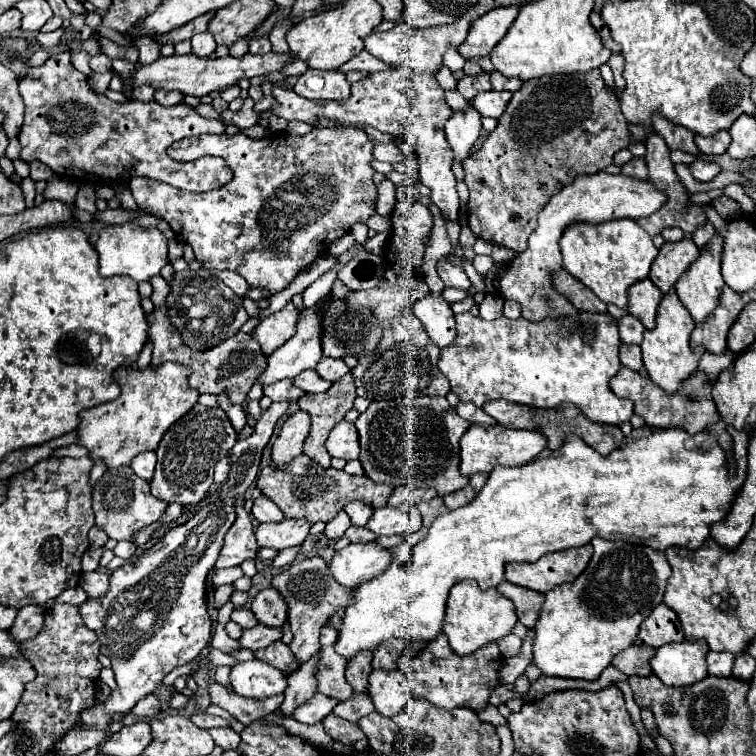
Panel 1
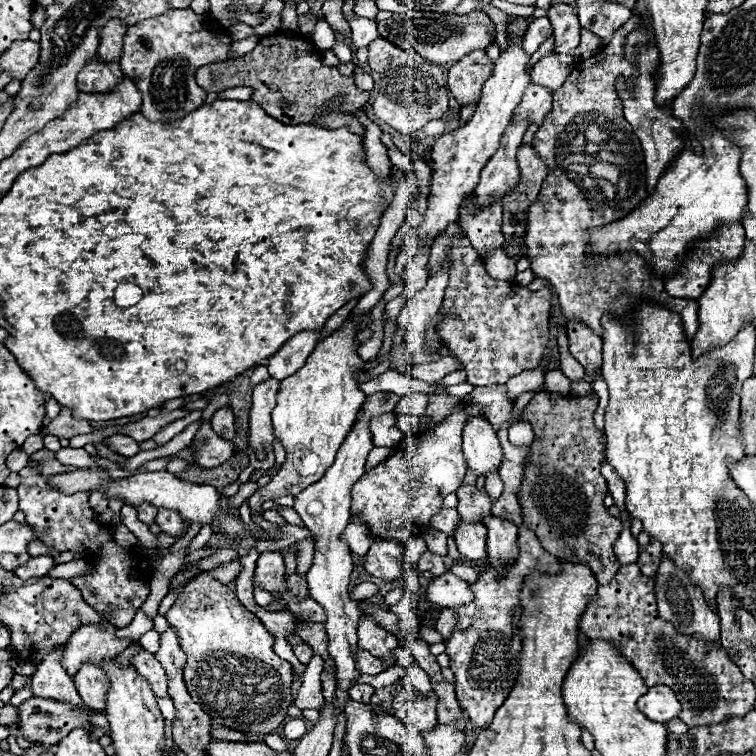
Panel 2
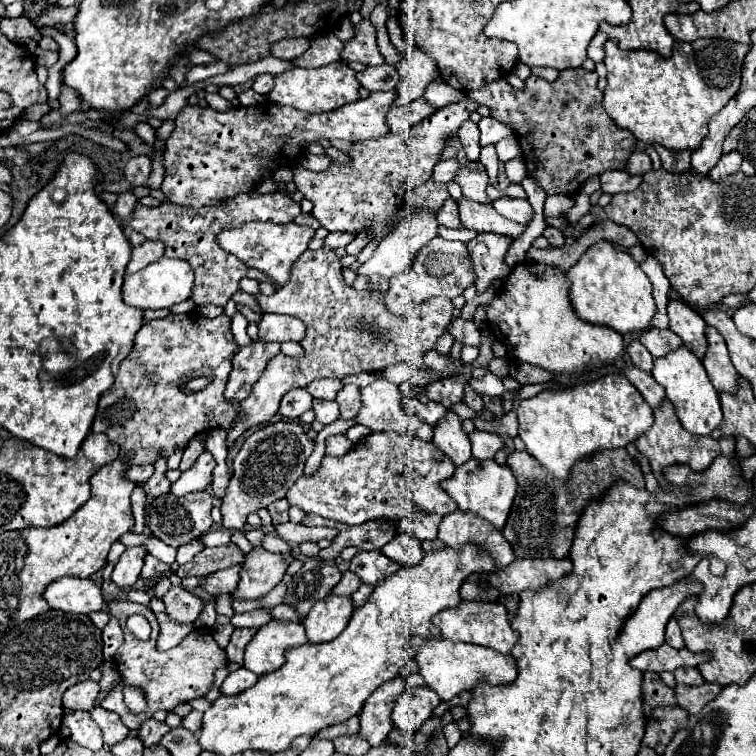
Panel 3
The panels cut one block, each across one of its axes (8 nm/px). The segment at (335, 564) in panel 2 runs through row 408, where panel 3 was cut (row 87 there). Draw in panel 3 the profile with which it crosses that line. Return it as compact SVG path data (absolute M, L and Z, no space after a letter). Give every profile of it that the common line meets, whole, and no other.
M366 66L362 72L356 74L358 82L366 90L394 90L398 86L398 72L394 66Z

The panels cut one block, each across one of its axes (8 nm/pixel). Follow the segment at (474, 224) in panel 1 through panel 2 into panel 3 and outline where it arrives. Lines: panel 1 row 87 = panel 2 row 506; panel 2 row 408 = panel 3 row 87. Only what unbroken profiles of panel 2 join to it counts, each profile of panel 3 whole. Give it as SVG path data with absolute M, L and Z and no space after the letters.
M568 68L562 70L558 80L554 82L530 76L526 80L524 90L514 90L502 78L468 92L468 96L474 98L478 104L486 104L490 108L492 118L506 122L514 130L516 140L520 142L522 148L522 158L526 162L528 176L548 196L550 194L574 196L590 176L600 176L606 170L622 170L636 146L636 138L628 130L618 128L602 108L602 92L596 88L596 82L598 82L596 72L588 72L584 68Z

